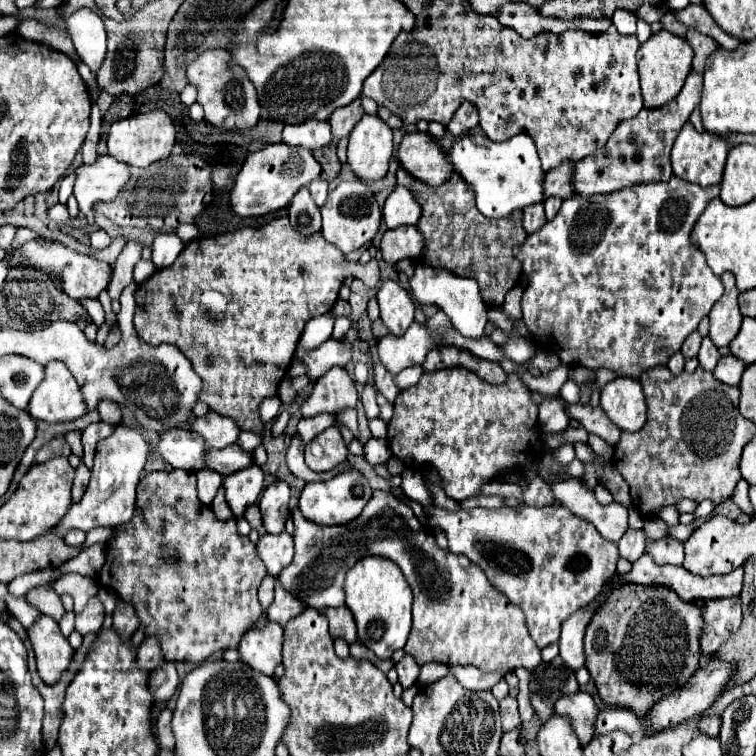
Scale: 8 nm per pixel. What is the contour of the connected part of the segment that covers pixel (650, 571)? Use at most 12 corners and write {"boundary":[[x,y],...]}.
{"boundary":[[647,553],[617,583],[665,585],[685,601],[739,597],[743,567],[697,577]]}

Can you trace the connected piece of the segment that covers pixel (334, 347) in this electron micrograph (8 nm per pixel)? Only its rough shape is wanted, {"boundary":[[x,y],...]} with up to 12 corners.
{"boundary":[[329,339],[295,359],[315,381],[351,360],[347,345]]}

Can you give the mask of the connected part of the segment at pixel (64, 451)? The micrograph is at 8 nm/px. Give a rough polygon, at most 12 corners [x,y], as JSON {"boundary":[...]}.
{"boundary":[[63,435],[53,437],[37,451],[37,463],[53,457],[69,457]]}

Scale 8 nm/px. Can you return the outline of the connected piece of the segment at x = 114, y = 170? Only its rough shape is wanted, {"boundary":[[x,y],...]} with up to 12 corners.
{"boundary":[[111,155],[75,169],[79,211],[113,201],[131,181],[131,167]]}

